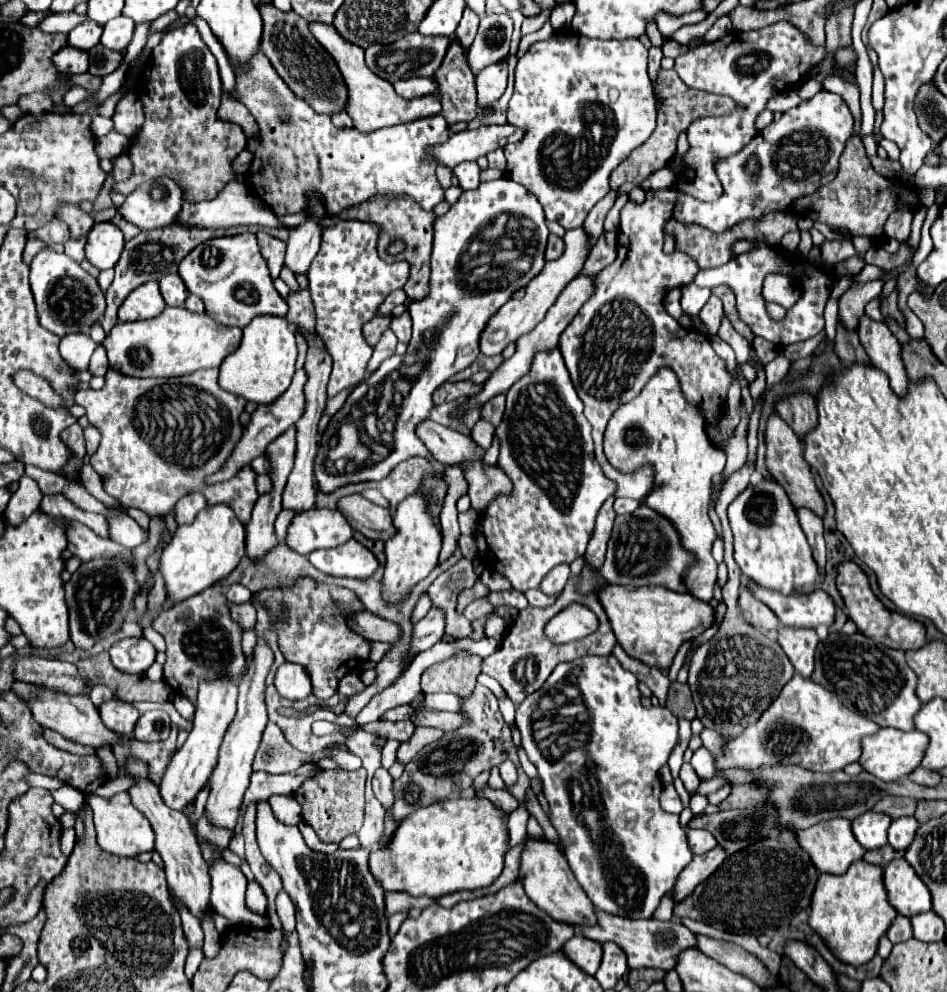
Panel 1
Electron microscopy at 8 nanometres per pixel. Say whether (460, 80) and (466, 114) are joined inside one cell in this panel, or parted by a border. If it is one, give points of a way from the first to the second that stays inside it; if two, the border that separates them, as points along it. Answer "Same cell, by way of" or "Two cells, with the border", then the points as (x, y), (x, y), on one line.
Same cell, by way of (456, 99)

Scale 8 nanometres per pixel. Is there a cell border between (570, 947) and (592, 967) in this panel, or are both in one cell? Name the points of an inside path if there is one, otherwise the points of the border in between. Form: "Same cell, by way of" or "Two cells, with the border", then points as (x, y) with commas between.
Same cell, by way of (595, 961)

